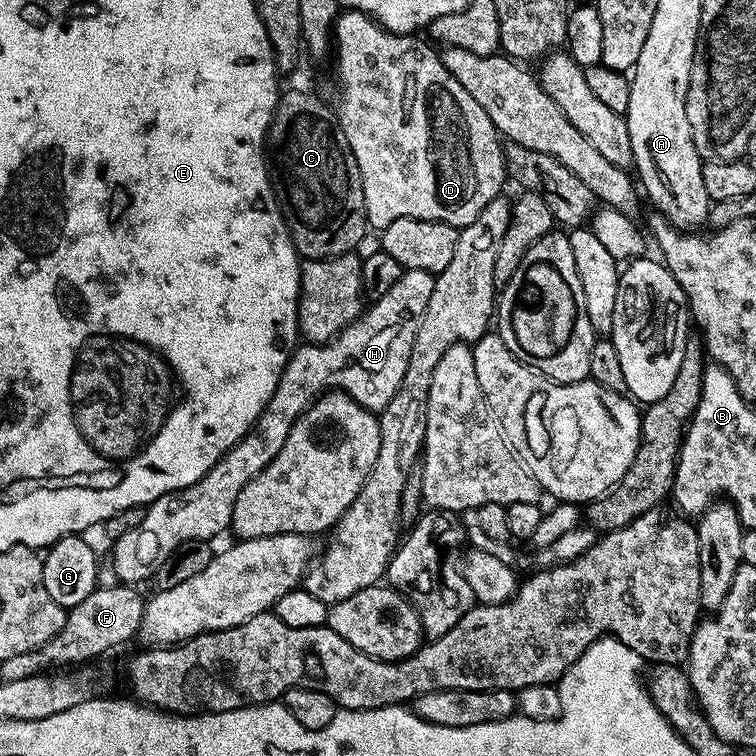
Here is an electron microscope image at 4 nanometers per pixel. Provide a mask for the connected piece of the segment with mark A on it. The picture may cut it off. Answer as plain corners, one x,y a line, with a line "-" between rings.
647,34
642,52
630,72
630,106
626,113
635,175
638,180
640,175
639,183
642,188
644,183
647,194
656,204
655,209
663,213
673,227
681,230
694,230
696,226
704,224
712,203
706,193
705,183
702,182
704,164
690,134
690,118
686,118
686,94
690,86
690,70
695,53
696,48
686,48
686,54
672,54
672,50
652,48
652,35

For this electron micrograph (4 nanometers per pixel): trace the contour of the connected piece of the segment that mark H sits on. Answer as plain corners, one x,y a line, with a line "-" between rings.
405,270
402,278
394,282
394,287
386,294
382,294
382,298
371,301
360,313
360,317
342,329
335,340
326,344
301,343
286,362
286,370
282,370
278,386
266,410
262,410
256,425
202,479
191,484
189,488
171,492
170,495
158,498
153,504
147,505
142,526
138,526
138,530
130,530
130,534
122,534
122,538
114,541
111,545
110,568
115,572
117,581
129,586
140,586
143,580
151,581
162,564
183,543
191,540
211,541
212,536
218,535
219,532
227,533
234,514
234,502
238,502
238,494
242,494
244,487
276,457
282,446
286,446
286,438
294,421
325,392
342,391
368,411
377,414
383,412
390,398
394,398
394,394
402,386
402,374
406,374
406,366
410,362
410,350
414,346
418,326
426,314
426,306
430,302
430,294
434,294
435,285
436,276
433,273
426,270

